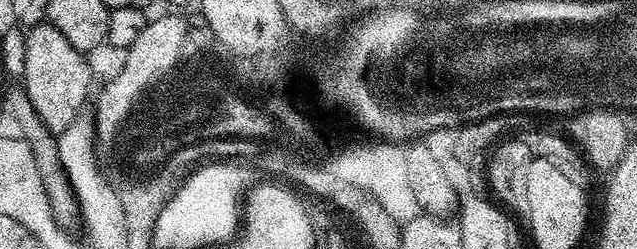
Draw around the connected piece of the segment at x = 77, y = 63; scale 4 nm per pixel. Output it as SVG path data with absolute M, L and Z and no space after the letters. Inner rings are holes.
M49 23L35 25L25 34L24 73L21 80L36 115L57 135L66 130L75 117L83 112L82 104L90 97L86 88L92 83L91 66L87 54L72 47L60 31Z

